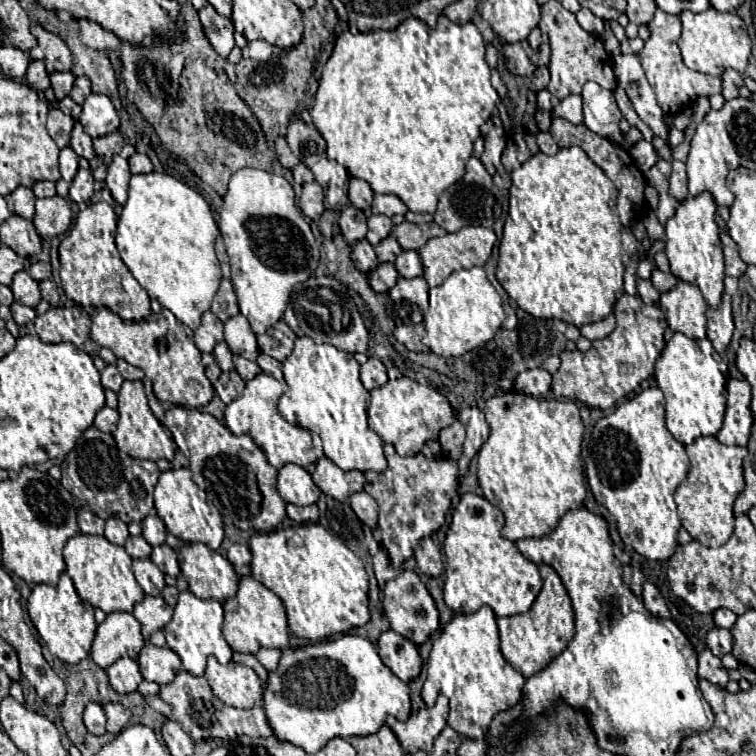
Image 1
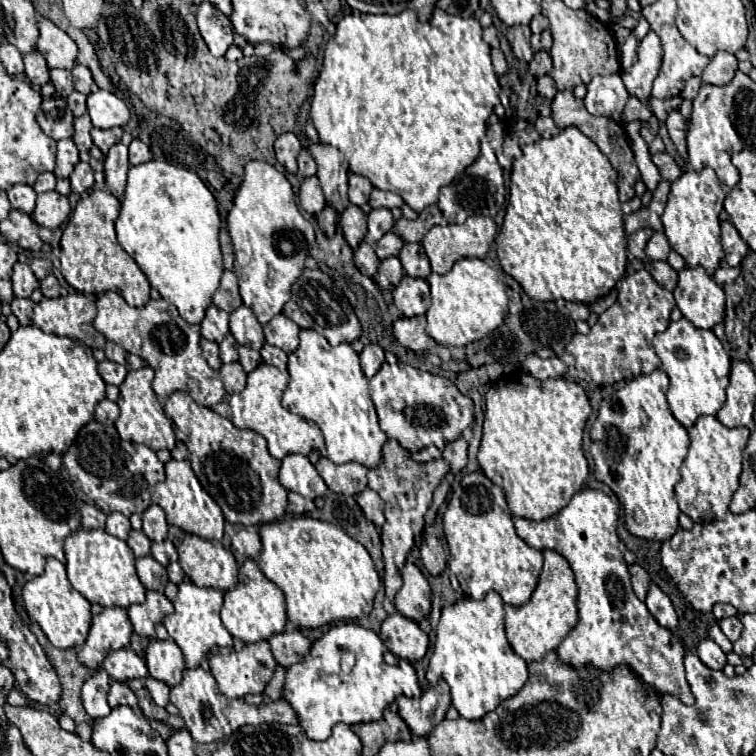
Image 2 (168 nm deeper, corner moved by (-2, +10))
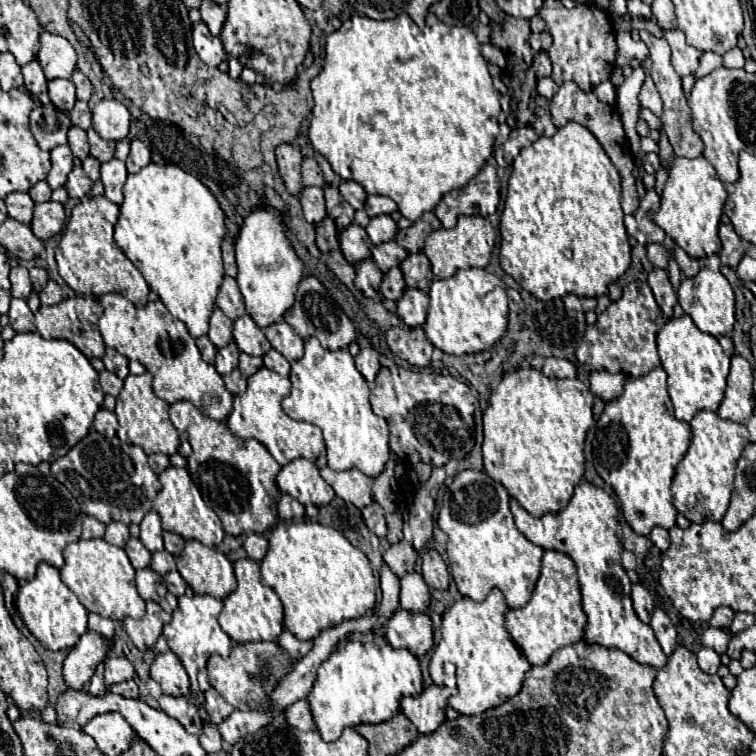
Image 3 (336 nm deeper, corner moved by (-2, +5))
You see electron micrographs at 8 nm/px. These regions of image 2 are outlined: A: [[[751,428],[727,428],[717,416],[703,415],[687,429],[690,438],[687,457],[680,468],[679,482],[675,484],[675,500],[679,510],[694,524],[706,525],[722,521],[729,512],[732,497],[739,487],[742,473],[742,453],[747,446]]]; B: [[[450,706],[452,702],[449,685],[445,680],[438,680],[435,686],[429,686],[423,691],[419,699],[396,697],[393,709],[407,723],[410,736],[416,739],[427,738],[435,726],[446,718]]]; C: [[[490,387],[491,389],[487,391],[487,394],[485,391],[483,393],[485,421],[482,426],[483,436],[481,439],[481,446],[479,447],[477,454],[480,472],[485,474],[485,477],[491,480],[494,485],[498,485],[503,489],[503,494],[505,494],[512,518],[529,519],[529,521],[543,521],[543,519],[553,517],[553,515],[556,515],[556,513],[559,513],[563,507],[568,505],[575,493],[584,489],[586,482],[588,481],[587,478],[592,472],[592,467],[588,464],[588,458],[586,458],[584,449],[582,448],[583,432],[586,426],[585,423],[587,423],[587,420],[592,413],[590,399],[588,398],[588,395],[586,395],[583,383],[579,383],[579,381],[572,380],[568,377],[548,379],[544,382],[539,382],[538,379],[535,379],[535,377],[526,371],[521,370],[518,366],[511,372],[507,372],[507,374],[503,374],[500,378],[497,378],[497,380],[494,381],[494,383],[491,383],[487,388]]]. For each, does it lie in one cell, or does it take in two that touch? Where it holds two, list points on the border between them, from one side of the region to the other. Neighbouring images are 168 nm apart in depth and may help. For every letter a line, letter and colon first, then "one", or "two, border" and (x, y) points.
A: one
B: one
C: one

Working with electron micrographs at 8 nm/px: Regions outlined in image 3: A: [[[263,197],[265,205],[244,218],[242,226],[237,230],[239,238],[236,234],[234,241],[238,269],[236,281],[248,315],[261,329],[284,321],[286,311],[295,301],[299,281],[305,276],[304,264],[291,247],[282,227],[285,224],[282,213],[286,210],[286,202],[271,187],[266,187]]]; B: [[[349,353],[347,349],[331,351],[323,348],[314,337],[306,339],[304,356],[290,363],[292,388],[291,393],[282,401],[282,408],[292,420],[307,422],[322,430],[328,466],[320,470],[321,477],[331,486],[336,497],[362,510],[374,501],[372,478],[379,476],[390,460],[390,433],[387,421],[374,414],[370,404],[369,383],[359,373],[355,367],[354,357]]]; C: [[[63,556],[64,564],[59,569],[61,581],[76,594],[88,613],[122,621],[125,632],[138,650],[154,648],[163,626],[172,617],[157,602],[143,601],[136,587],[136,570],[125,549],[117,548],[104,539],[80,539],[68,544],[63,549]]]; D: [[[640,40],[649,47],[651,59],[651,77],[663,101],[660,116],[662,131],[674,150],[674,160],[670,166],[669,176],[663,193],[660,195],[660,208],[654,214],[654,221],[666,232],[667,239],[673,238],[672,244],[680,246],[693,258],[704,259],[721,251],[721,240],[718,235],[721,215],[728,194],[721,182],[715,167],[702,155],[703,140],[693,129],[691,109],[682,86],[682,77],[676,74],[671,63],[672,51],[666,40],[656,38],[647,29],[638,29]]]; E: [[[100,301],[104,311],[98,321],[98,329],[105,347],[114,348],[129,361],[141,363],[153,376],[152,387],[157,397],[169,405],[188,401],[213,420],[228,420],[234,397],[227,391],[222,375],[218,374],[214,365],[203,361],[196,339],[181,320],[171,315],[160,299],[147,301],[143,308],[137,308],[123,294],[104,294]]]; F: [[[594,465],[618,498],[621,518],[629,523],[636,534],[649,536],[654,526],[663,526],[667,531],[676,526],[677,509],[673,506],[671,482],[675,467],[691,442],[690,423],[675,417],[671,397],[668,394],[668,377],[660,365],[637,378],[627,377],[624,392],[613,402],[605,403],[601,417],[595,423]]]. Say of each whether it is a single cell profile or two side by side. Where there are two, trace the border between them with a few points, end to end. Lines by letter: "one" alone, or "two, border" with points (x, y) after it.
A: one
B: two, border (327, 467), (336, 471), (356, 467), (371, 479)
C: two, border (146, 601), (145, 611), (139, 619), (128, 616), (122, 621)
D: two, border (701, 155), (696, 154), (691, 157), (676, 155), (674, 157)
E: one
F: one

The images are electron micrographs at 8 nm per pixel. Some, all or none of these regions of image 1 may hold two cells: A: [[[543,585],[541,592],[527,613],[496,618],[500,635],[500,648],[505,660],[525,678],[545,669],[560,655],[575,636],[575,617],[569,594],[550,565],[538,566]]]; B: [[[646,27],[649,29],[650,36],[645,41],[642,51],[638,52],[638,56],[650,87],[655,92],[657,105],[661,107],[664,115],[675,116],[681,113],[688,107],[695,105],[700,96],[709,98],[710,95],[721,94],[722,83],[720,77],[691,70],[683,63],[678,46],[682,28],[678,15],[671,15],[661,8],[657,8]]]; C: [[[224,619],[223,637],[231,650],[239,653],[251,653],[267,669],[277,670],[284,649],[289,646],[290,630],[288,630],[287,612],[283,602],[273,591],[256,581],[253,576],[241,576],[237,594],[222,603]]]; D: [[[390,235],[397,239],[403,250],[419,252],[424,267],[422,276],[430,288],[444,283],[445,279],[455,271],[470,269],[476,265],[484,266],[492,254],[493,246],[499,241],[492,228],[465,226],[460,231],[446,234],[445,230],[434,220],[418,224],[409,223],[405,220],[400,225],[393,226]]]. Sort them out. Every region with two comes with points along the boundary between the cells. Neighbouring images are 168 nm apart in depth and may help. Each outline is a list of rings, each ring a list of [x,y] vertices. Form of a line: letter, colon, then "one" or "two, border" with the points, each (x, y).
A: one
B: one
C: two, border (282, 650), (280, 648), (262, 647), (253, 653)
D: two, border (446, 234), (431, 238), (419, 251)

